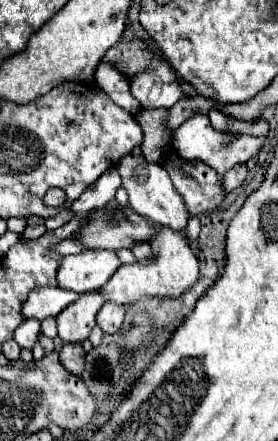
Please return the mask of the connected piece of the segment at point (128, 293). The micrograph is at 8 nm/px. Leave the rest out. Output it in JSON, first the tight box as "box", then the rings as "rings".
{"box":[102,228,200,304],"rings":[[[162,228],[164,234],[164,246],[158,252],[158,256],[150,256],[144,260],[136,260],[134,264],[122,264],[112,278],[104,284],[102,292],[108,302],[116,304],[134,304],[144,296],[180,296],[184,290],[188,290],[198,280],[198,268],[200,260],[194,254],[194,248],[190,240],[184,236],[184,232]]]}

